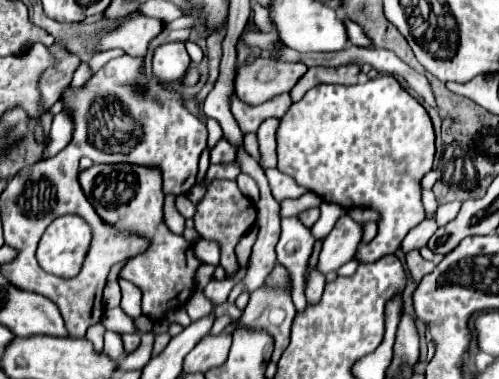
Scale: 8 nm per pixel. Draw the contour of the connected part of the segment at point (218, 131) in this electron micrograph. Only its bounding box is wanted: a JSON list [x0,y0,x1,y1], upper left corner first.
[206,119,222,147]

